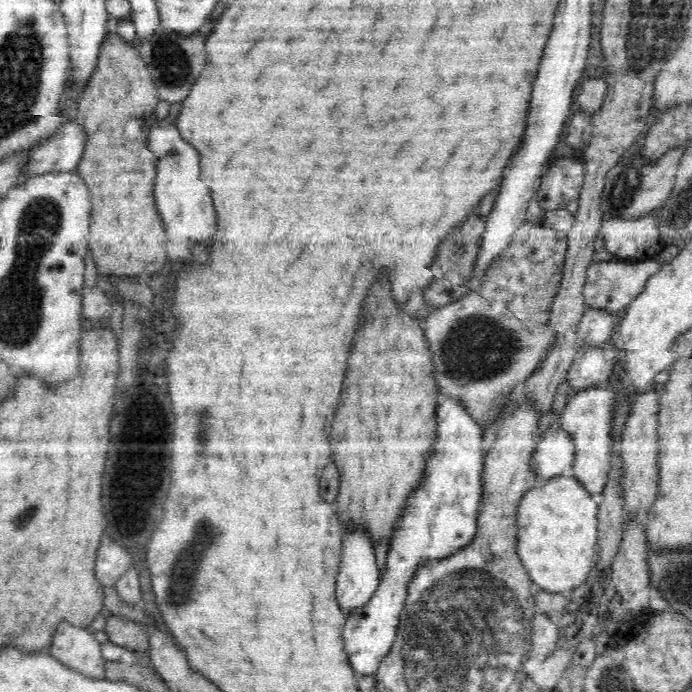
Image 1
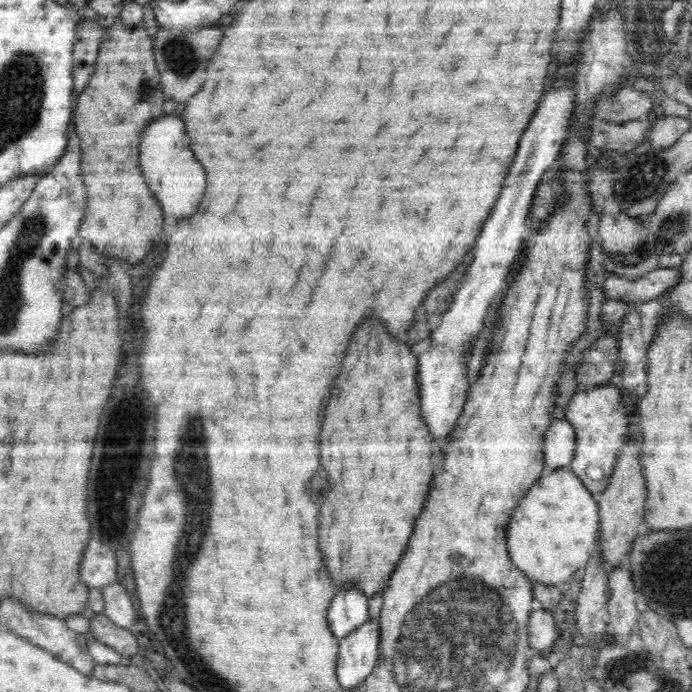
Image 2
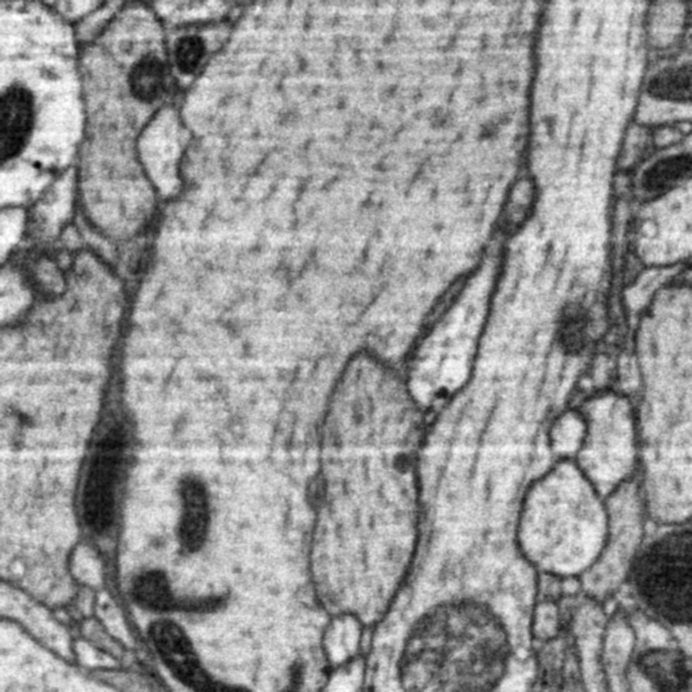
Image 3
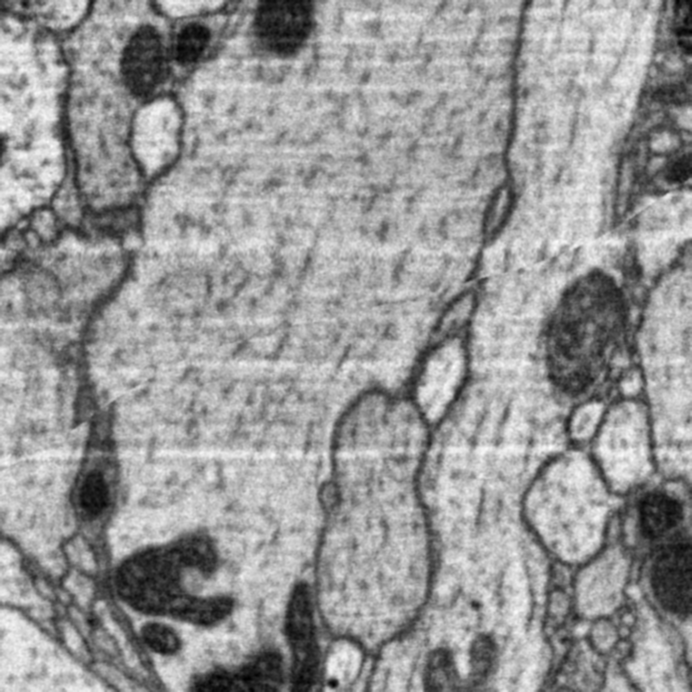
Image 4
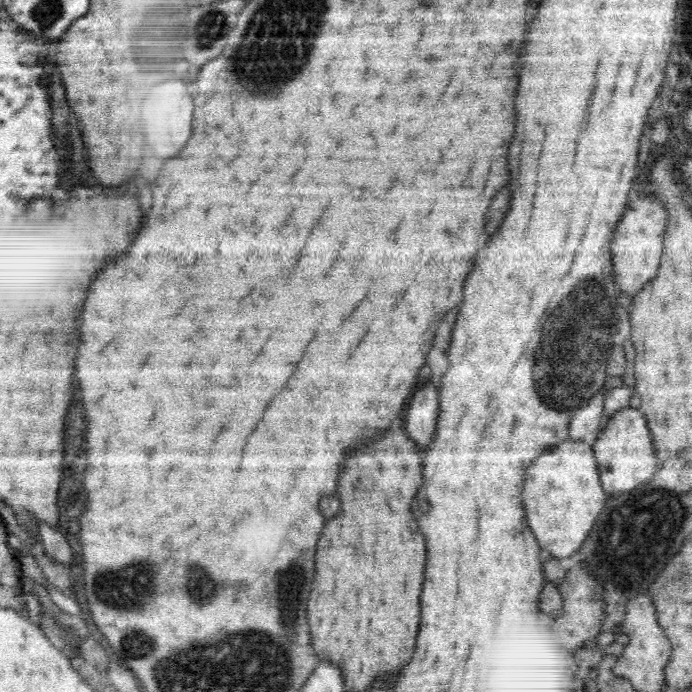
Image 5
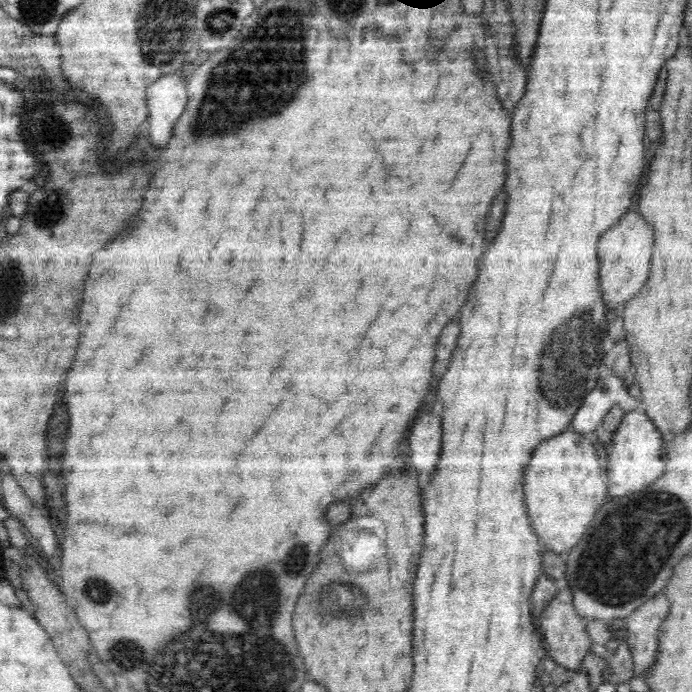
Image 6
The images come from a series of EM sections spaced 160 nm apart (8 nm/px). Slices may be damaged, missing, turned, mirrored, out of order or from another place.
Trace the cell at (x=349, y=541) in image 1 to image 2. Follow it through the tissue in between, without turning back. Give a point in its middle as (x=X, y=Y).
(x=350, y=610)

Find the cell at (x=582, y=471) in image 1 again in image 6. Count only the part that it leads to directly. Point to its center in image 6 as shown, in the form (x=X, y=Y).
(x=638, y=456)

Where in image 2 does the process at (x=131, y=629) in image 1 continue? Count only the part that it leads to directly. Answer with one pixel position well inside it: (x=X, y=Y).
(x=105, y=632)

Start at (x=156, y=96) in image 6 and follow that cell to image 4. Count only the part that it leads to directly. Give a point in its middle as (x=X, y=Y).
(x=156, y=126)

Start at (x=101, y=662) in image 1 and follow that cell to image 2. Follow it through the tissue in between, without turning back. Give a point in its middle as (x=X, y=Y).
(x=48, y=632)

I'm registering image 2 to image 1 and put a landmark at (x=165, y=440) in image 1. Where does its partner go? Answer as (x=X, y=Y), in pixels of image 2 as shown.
(x=160, y=438)

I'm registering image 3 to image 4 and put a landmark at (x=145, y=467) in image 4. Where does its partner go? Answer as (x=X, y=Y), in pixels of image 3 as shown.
(x=137, y=470)

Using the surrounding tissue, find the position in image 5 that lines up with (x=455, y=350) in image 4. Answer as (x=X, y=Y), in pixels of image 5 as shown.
(x=447, y=353)

